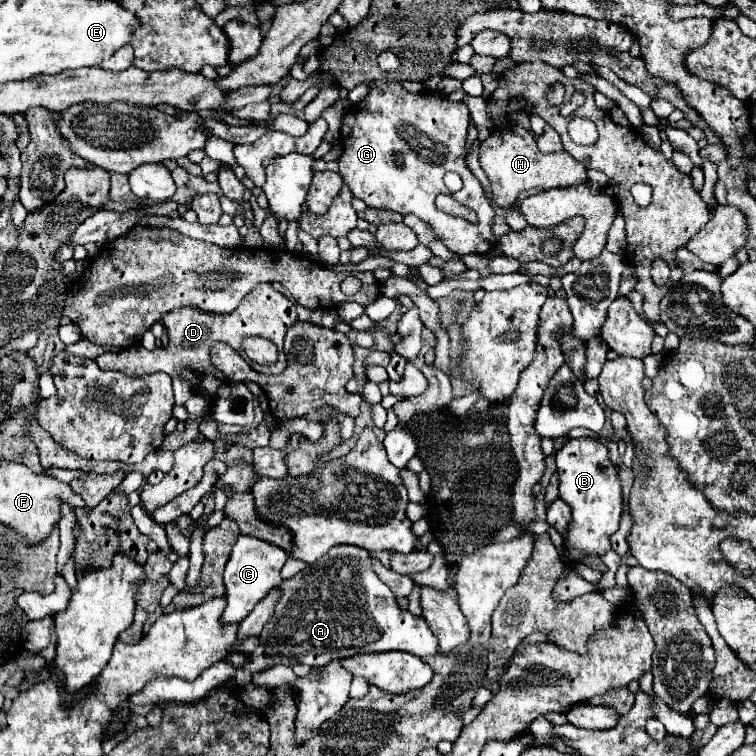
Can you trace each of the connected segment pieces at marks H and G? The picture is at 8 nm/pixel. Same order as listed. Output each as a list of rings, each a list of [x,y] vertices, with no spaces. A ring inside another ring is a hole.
[[[501,125],[491,131],[491,135],[479,147],[479,163],[491,181],[495,203],[507,207],[517,201],[517,195],[527,189],[555,189],[571,187],[587,181],[587,169],[575,161],[567,151],[559,153],[541,153],[533,135],[519,125]]]
[[[369,83],[367,97],[351,105],[341,121],[343,155],[339,157],[339,175],[351,193],[367,207],[391,209],[401,215],[417,215],[455,257],[487,255],[497,243],[491,231],[495,211],[465,161],[469,123],[469,109],[461,101],[455,103],[441,99],[439,93],[427,91],[409,93],[399,83]],[[447,171],[453,171],[463,179],[463,187],[457,193],[451,193],[443,183],[443,175]],[[439,193],[465,203],[465,207],[477,213],[479,221],[473,225],[439,211],[435,205],[435,197]]]

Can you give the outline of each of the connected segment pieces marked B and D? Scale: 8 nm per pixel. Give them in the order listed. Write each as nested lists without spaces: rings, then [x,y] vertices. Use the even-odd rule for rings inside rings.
[[[591,437],[569,439],[555,453],[555,461],[557,461],[557,473],[559,473],[559,499],[563,499],[571,507],[573,519],[567,527],[567,535],[563,543],[567,553],[559,557],[561,563],[565,563],[565,571],[557,579],[553,595],[561,603],[569,603],[571,599],[577,599],[583,593],[595,591],[595,585],[579,577],[569,563],[575,563],[575,561],[583,563],[585,557],[589,555],[603,557],[611,549],[609,537],[619,529],[619,521],[621,521],[621,483],[619,483],[617,469],[609,461],[605,443],[597,439],[591,439]]]
[[[259,285],[243,297],[239,307],[231,314],[207,313],[193,307],[183,307],[167,313],[161,321],[163,325],[167,325],[167,337],[169,337],[167,347],[157,347],[153,351],[147,351],[142,345],[137,344],[126,348],[121,353],[103,353],[95,357],[95,363],[99,365],[99,369],[121,371],[131,377],[141,377],[149,373],[167,373],[171,379],[185,377],[193,395],[199,395],[207,401],[207,405],[213,405],[215,403],[213,397],[217,395],[217,389],[225,383],[225,375],[219,369],[215,369],[209,359],[211,345],[217,341],[223,341],[235,347],[237,351],[241,351],[243,337],[265,337],[275,343],[277,353],[281,355],[283,337],[287,329],[297,321],[297,313],[295,313],[295,305],[279,291],[275,291],[271,285]]]

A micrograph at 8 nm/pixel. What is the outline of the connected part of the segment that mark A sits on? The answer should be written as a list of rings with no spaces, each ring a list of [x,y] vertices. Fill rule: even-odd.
[[[337,545],[331,547],[323,557],[319,557],[313,565],[307,565],[301,573],[295,577],[283,581],[279,585],[279,599],[273,609],[271,619],[265,623],[263,633],[259,637],[259,647],[247,655],[247,661],[239,667],[219,661],[213,667],[205,669],[203,675],[195,681],[185,681],[179,677],[171,679],[153,679],[143,687],[143,691],[137,691],[129,697],[133,705],[163,705],[163,703],[195,703],[199,699],[205,699],[215,687],[223,687],[229,681],[235,681],[237,687],[245,687],[255,673],[261,673],[273,665],[295,665],[303,663],[309,667],[323,667],[333,659],[343,659],[343,657],[353,657],[359,653],[385,653],[385,651],[405,651],[417,657],[433,655],[439,651],[437,639],[427,627],[427,623],[421,617],[411,615],[409,611],[403,611],[397,607],[397,601],[391,593],[391,589],[377,577],[371,565],[371,557],[365,549],[355,547],[355,545]]]

